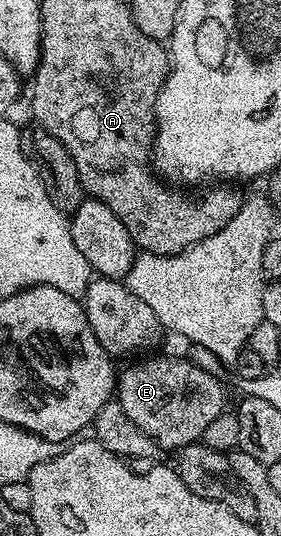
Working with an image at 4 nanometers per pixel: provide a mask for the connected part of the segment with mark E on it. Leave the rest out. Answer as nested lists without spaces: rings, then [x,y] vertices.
[[[160,356],[157,360],[144,360],[141,364],[132,364],[128,369],[121,371],[118,376],[118,399],[120,408],[126,414],[126,418],[130,418],[130,422],[134,422],[134,426],[138,426],[138,430],[142,430],[146,434],[150,434],[150,438],[154,438],[161,449],[179,450],[187,446],[187,444],[197,443],[203,437],[206,426],[210,426],[210,422],[214,422],[214,418],[218,418],[218,414],[225,411],[224,404],[224,388],[220,385],[220,380],[216,376],[211,376],[204,368],[199,368],[192,360],[179,360],[176,356]]]

